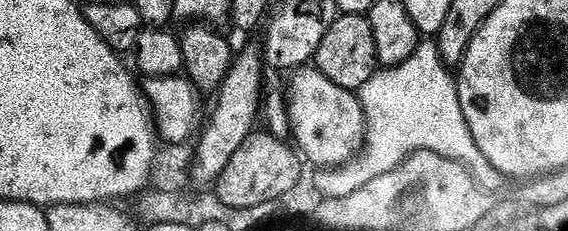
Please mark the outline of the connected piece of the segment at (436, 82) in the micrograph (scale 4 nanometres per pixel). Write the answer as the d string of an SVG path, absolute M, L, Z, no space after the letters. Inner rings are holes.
M423 42L407 62L378 70L360 88L359 99L365 111L367 147L348 164L320 173L317 184L326 197L349 196L373 178L394 171L417 151L434 151L464 165L474 181L489 180L489 184L497 184L497 176L489 172L491 162L485 164L487 158L467 126L454 73L441 61L436 43Z

